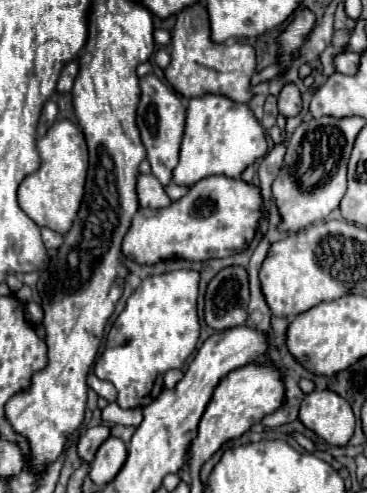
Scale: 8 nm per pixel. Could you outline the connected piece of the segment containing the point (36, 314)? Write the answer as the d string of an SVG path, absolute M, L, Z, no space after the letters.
M35 301L27 303L27 319L33 325L41 325L43 323L43 309L39 309L39 303L35 303Z

